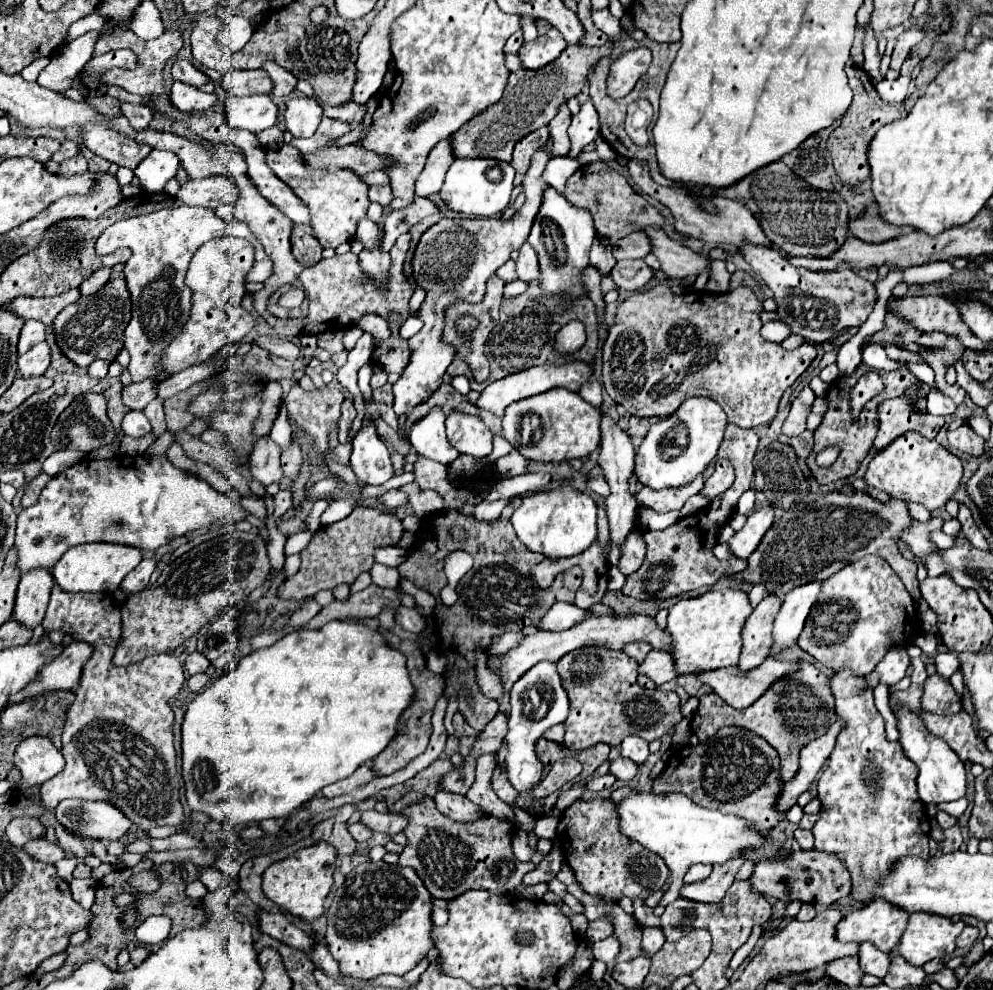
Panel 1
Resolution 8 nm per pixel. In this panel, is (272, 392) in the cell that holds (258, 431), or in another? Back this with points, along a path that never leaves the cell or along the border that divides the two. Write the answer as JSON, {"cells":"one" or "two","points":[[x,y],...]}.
{"cells":"one","points":[[267,412]]}

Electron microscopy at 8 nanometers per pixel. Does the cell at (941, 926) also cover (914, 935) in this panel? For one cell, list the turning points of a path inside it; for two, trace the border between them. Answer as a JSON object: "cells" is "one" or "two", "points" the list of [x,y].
{"cells":"one","points":[[931,931]]}

